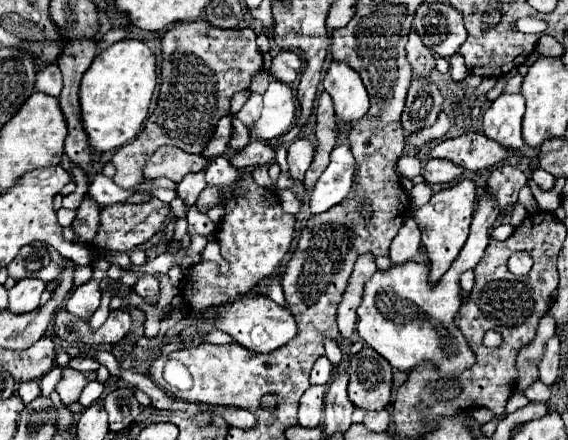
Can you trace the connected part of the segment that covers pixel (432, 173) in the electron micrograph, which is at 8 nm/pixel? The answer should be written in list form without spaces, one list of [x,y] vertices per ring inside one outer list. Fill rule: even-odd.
[[[428,160],[428,164],[424,166],[424,180],[428,184],[444,184],[444,182],[452,182],[454,178],[458,178],[464,172],[464,168],[446,162],[446,160]]]

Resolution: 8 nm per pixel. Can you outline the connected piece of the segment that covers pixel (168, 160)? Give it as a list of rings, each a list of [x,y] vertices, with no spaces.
[[[160,146],[154,156],[148,160],[144,168],[144,176],[148,180],[166,176],[174,182],[180,182],[186,174],[190,172],[200,172],[204,170],[208,160],[204,156],[188,154],[176,146]]]

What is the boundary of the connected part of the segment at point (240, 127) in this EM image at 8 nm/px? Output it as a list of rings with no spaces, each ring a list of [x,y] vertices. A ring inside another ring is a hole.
[[[234,118],[234,134],[230,138],[230,148],[234,148],[238,152],[238,150],[246,148],[246,144],[250,144],[250,140],[252,140],[250,130],[238,118]]]

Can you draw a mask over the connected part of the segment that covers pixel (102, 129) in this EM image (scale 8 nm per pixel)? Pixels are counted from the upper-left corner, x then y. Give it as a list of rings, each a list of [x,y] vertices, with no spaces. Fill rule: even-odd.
[[[126,38],[96,54],[80,84],[82,124],[92,148],[108,152],[134,140],[148,116],[152,94],[156,90],[156,78],[156,56],[140,40]]]

